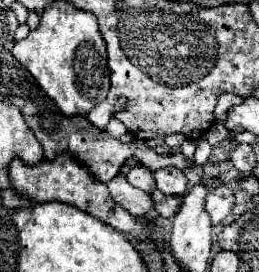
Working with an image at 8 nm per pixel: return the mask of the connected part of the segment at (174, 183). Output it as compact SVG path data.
M161 168L153 172L153 176L157 182L157 190L161 190L167 196L183 196L187 190L187 176L179 168Z

